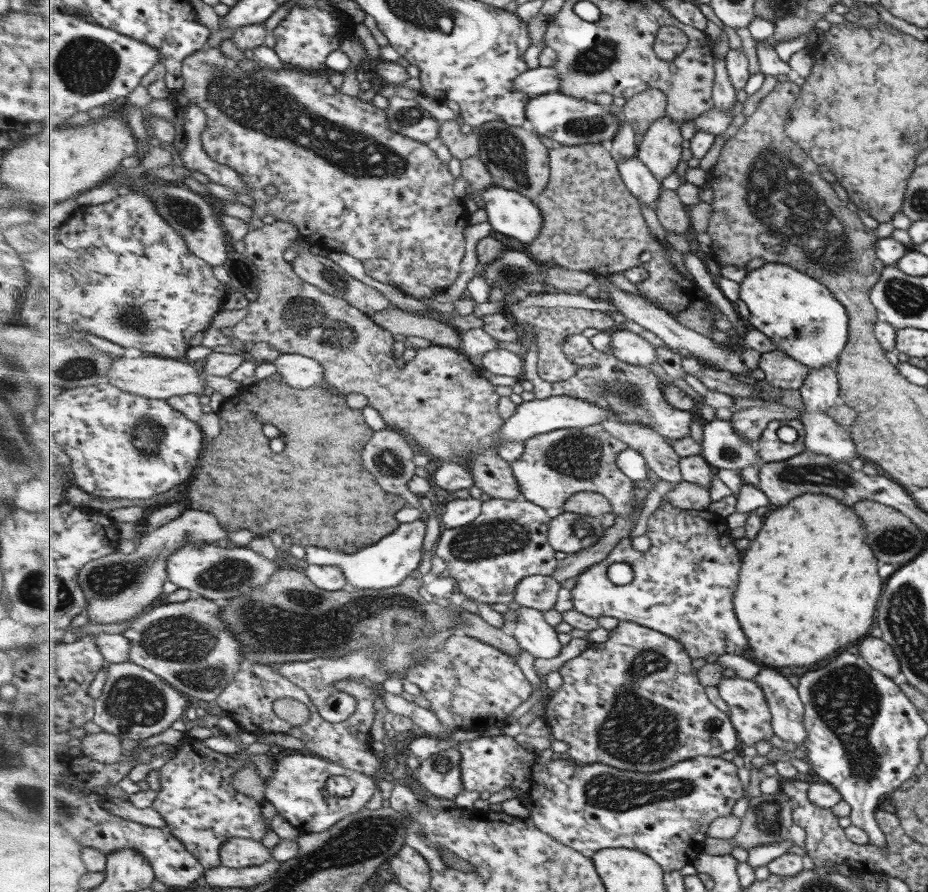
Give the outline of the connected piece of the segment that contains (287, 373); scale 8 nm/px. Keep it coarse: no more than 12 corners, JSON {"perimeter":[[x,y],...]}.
{"perimeter":[[279,354],[274,363],[293,387],[324,384],[324,366],[302,354]]}

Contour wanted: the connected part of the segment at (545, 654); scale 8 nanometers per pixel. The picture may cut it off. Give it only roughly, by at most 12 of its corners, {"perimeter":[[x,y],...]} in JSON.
{"perimeter":[[536,608],[517,609],[513,638],[536,658],[555,658],[561,642]]}

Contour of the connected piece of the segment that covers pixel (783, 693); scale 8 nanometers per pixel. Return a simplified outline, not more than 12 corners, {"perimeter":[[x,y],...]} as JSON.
{"perimeter":[[780,669],[754,679],[771,705],[775,735],[804,744],[806,710]]}

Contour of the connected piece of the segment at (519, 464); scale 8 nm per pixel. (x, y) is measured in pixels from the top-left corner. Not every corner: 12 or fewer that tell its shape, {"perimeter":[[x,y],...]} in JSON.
{"perimeter":[[600,424],[538,434],[513,462],[523,498],[556,513],[597,492],[631,516],[627,443]]}

